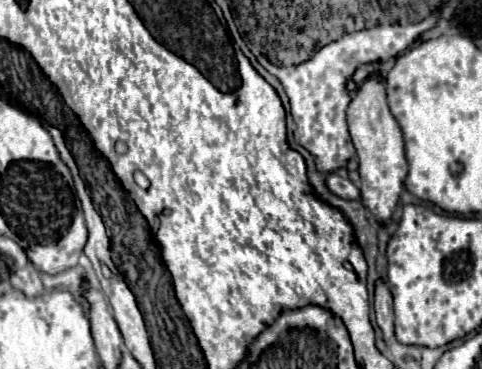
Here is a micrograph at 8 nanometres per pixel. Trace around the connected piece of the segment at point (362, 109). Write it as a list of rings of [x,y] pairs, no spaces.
[[[371,74],[363,84],[357,86],[357,94],[351,98],[347,108],[347,122],[351,140],[359,156],[363,204],[371,210],[377,222],[387,224],[397,208],[399,194],[403,190],[403,180],[407,176],[407,160],[403,150],[403,134],[397,120],[389,112],[383,78],[379,74]]]

